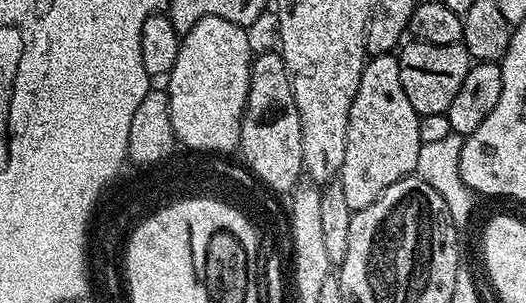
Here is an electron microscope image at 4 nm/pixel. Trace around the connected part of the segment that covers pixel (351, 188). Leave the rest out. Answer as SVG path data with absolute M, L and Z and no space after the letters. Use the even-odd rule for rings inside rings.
M394 53L371 56L360 75L356 99L352 99L344 163L336 178L340 187L344 187L344 200L350 210L376 203L392 183L411 176L417 170L422 146L418 118L412 103L408 103L408 95L404 95L397 56Z

